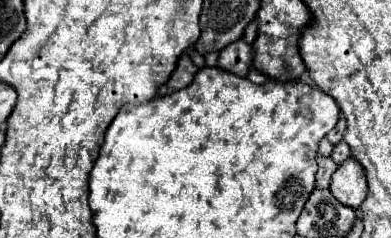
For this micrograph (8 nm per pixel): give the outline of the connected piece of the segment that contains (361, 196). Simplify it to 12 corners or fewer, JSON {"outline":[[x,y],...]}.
{"outline":[[354,157],[338,165],[330,191],[358,209],[366,199],[366,177]]}

